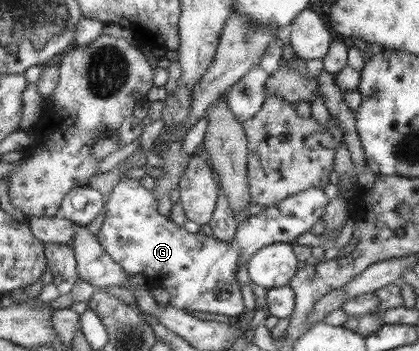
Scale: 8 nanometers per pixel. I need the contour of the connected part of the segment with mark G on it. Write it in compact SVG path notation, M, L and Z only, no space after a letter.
M140 179L120 180L112 190L107 200L105 220L97 234L104 250L122 265L128 274L143 274L146 278L159 279L166 291L170 294L169 304L178 310L186 312L208 312L208 314L220 314L224 316L238 316L246 310L244 296L242 296L242 284L238 282L238 262L252 259L258 250L268 245L279 242L294 243L298 236L304 232L310 232L312 226L318 220L324 218L326 209L330 204L323 188L312 188L300 192L278 202L277 205L265 208L262 214L252 213L245 222L237 226L234 238L230 242L217 240L213 235L206 236L201 232L188 232L183 225L172 222L170 217L162 216L158 212L158 199L154 190L147 190L140 184Z

